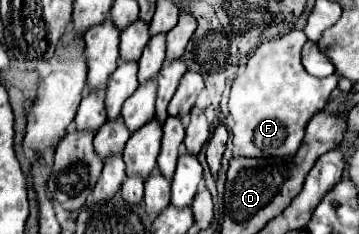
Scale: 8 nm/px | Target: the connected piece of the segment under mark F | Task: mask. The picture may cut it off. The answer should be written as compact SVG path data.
M290 31L280 39L262 43L248 59L246 71L232 81L228 111L234 121L232 141L236 155L242 157L290 157L298 151L306 123L322 111L332 89L338 85L338 75L314 77L300 61L306 37L302 31Z

